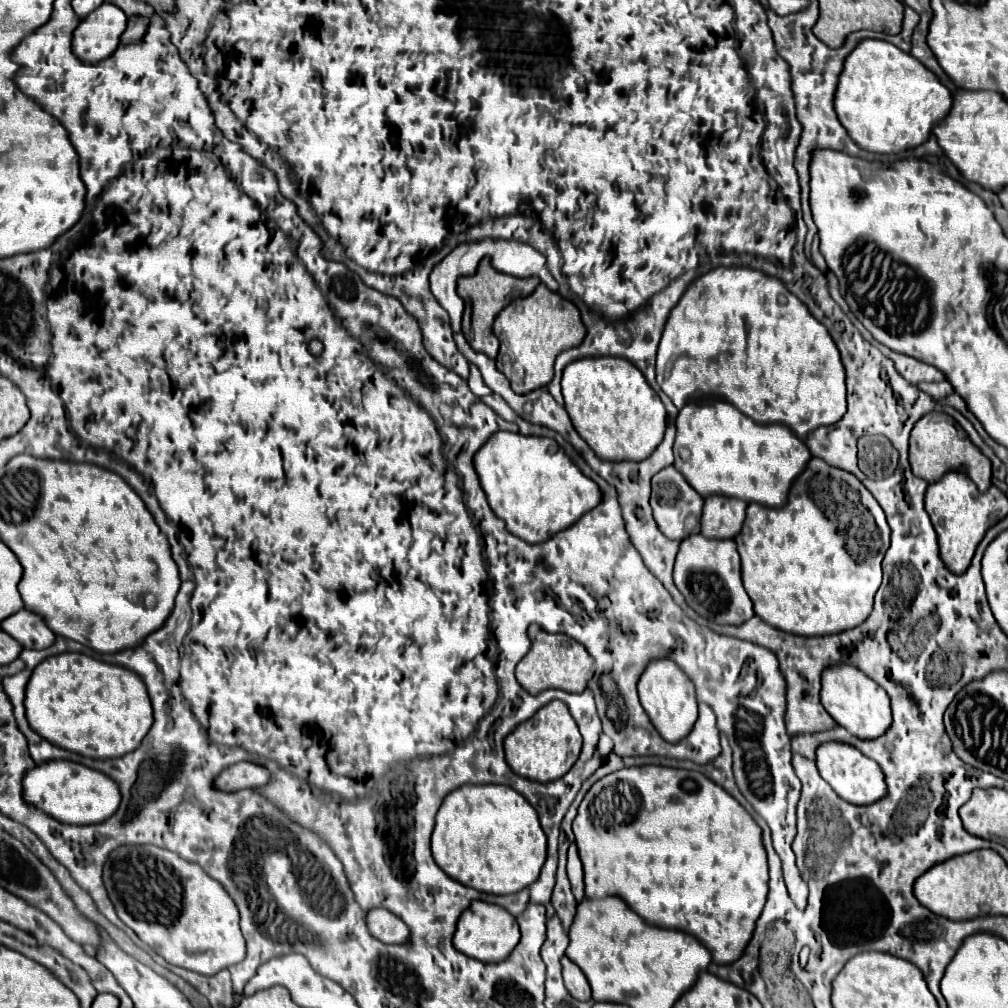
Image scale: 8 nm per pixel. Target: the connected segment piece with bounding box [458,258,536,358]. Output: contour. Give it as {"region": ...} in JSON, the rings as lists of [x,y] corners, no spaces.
{"region":[[[484,258],[476,270],[476,274],[472,276],[462,276],[458,280],[458,296],[460,298],[466,298],[470,304],[472,304],[472,320],[470,320],[470,330],[464,332],[466,334],[466,340],[468,344],[476,350],[476,352],[482,352],[490,358],[496,358],[498,354],[498,338],[494,336],[492,332],[492,324],[494,324],[494,318],[496,314],[508,306],[514,298],[518,296],[526,296],[534,290],[534,280],[522,280],[522,278],[514,278],[510,274],[502,274],[498,270],[492,268],[490,260]]]}

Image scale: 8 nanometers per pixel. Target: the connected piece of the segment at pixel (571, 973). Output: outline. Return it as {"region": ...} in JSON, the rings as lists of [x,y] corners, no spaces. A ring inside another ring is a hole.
{"region":[[[566,956],[562,958],[562,976],[564,976],[564,984],[566,984],[568,992],[576,1000],[590,1000],[590,986],[588,986],[584,972]]]}

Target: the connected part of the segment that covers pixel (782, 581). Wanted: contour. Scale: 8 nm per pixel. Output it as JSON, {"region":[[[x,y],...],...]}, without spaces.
{"region":[[[812,458],[806,470],[792,484],[788,502],[782,508],[764,508],[762,504],[748,504],[744,526],[740,534],[734,538],[742,558],[744,588],[754,602],[756,614],[770,626],[798,636],[838,634],[854,626],[860,626],[872,612],[874,594],[882,582],[880,564],[886,548],[880,546],[880,550],[872,558],[864,560],[864,564],[856,564],[852,560],[852,556],[846,552],[842,534],[808,496],[808,480],[812,476],[812,470],[828,470],[828,464],[824,464],[820,458]]]}

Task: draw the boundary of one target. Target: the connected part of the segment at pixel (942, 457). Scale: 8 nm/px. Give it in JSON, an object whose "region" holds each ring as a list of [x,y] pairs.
{"region":[[[920,418],[910,434],[910,464],[914,476],[936,482],[940,476],[944,476],[948,470],[968,470],[966,474],[974,480],[980,492],[988,490],[992,486],[992,464],[990,460],[970,442],[966,432],[956,426],[952,420],[928,420]]]}

